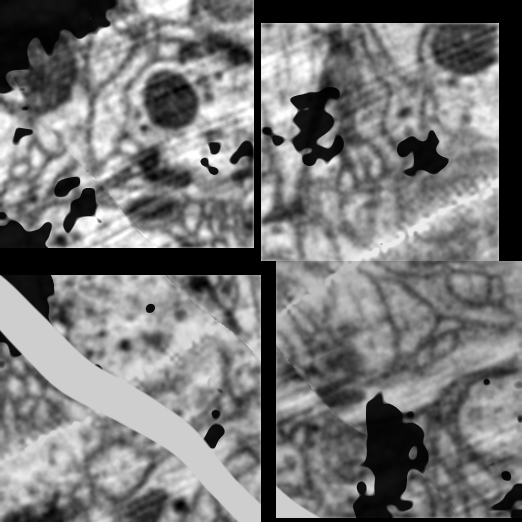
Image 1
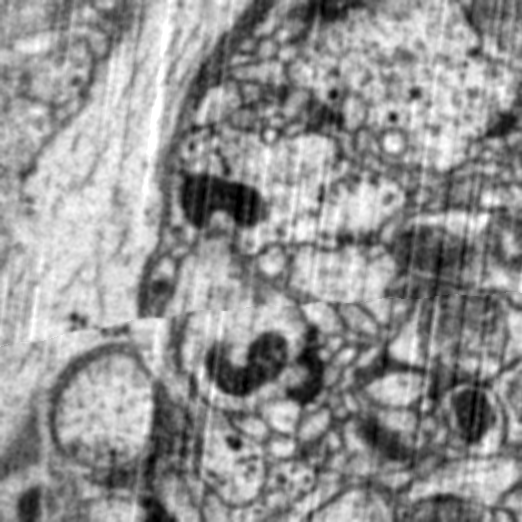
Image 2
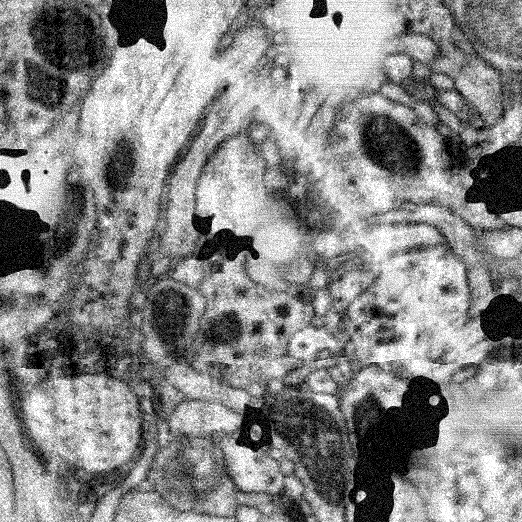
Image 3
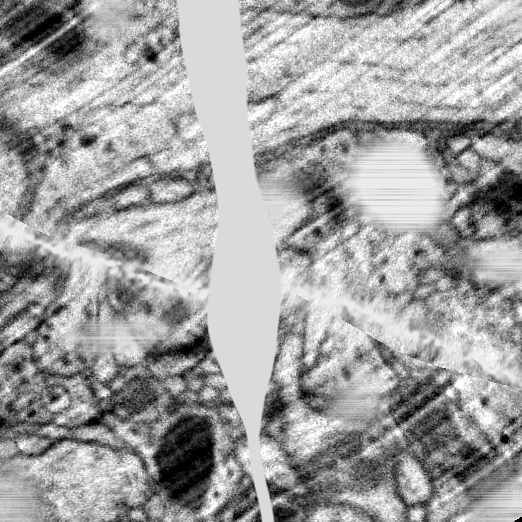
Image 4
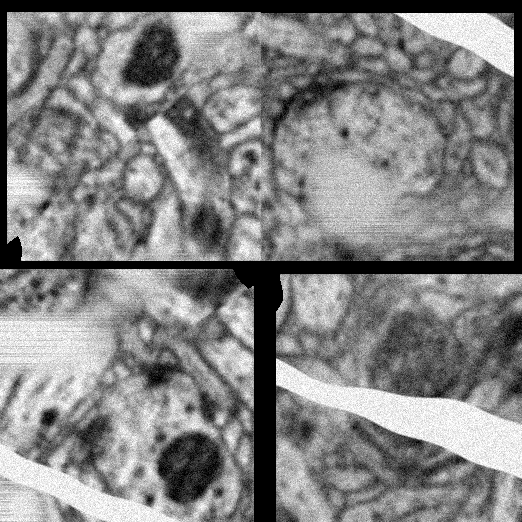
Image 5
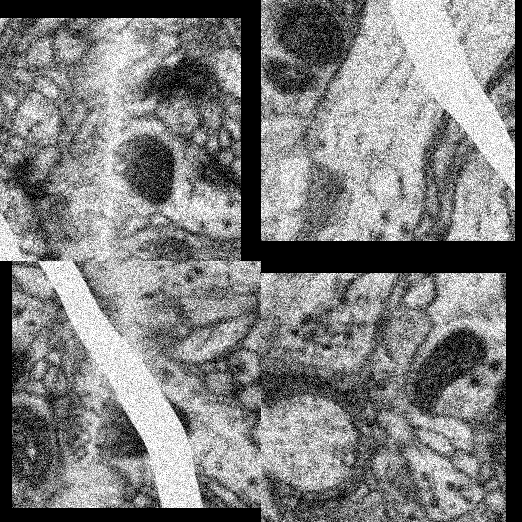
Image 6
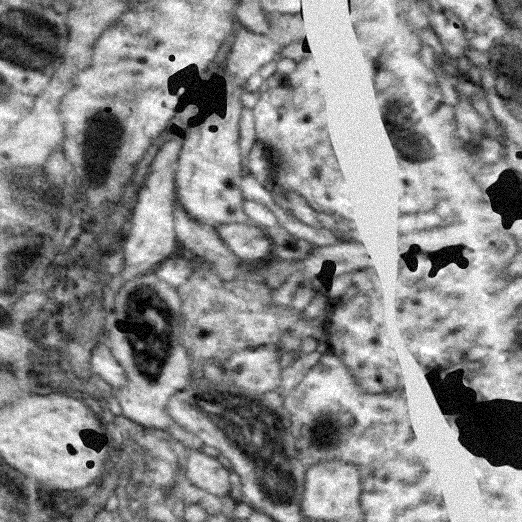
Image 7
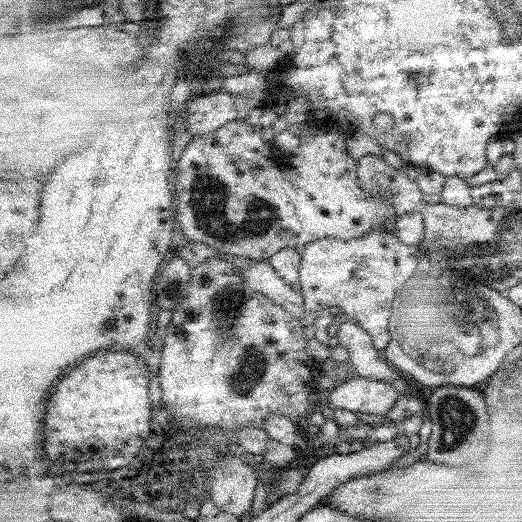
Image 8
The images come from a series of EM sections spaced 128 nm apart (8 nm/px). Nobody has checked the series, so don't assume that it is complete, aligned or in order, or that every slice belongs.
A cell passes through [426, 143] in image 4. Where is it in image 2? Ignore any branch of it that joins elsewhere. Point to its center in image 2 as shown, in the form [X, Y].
[221, 101]

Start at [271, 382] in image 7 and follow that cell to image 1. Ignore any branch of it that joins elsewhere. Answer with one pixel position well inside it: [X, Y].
[245, 371]

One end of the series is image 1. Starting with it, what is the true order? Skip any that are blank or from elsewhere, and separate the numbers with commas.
1, 5, 7, 3, 6, 4, 2, 8

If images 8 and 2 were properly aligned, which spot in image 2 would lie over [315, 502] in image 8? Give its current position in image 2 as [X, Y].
[326, 502]

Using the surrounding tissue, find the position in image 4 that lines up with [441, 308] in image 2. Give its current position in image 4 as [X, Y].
[360, 433]

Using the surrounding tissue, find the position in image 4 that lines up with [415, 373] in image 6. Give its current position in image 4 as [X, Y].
[90, 240]

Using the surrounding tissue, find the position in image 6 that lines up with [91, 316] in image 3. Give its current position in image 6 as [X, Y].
[324, 339]

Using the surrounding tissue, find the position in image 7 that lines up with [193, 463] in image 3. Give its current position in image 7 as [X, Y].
[144, 459]

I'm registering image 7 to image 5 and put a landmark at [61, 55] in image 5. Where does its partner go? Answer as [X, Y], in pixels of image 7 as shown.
[87, 383]

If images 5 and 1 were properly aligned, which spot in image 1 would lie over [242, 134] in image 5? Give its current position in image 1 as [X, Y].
[213, 371]

